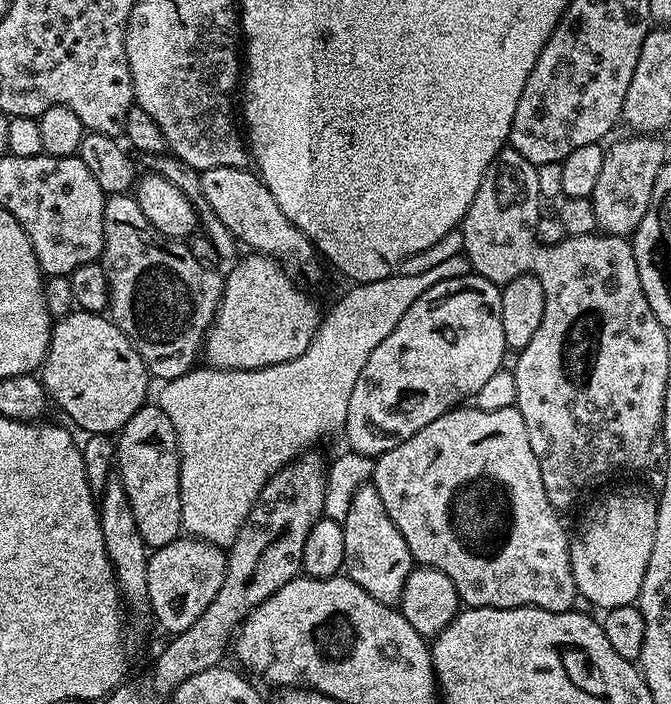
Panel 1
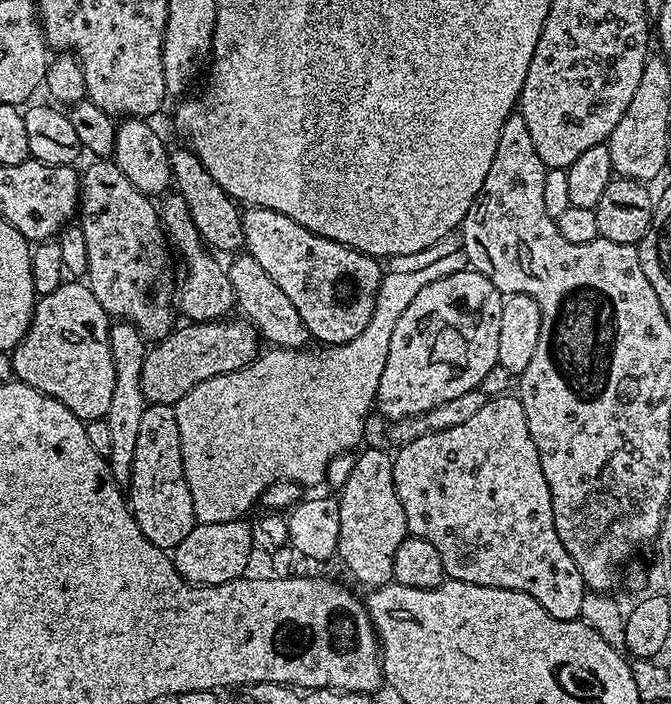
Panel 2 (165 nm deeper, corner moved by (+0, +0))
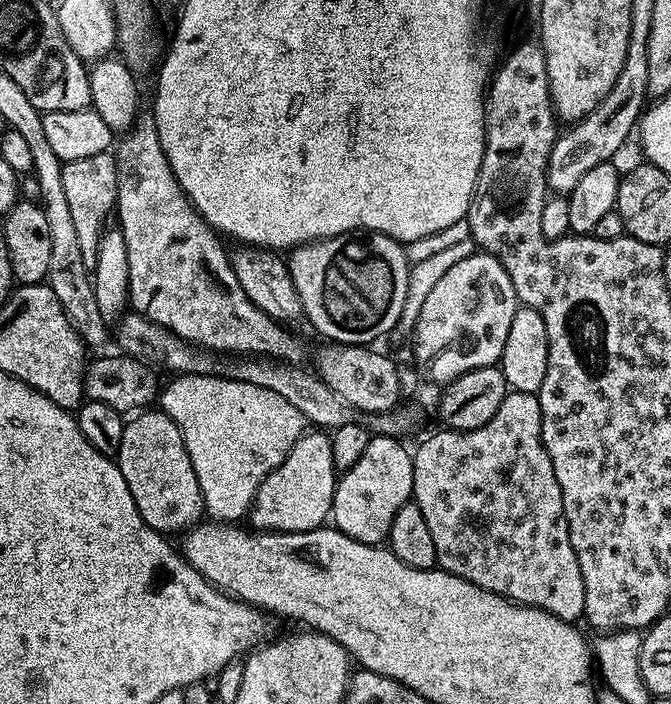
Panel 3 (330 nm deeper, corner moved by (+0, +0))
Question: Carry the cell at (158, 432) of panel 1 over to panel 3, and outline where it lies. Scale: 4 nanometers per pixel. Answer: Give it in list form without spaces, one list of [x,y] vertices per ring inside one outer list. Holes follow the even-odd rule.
[[[140,410],[125,423],[122,446],[114,457],[130,486],[130,498],[138,506],[138,514],[153,530],[161,534],[183,533],[201,523],[205,515],[202,490],[186,454],[186,442],[176,423],[163,410]]]

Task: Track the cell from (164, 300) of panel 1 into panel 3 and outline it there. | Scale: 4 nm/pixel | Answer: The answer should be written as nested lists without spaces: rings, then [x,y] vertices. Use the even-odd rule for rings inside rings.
[[[107,150],[86,158],[78,158],[77,161],[70,161],[61,167],[60,177],[62,190],[66,190],[66,203],[70,206],[70,215],[74,218],[78,243],[82,245],[82,262],[86,262],[88,269],[95,269],[100,238],[109,223],[108,216],[110,220],[116,206],[118,174],[115,155]]]

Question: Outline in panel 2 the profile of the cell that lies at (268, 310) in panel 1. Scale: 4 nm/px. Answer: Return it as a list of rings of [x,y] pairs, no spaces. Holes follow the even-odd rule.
[[[232,319],[188,322],[185,328],[177,327],[164,339],[155,341],[145,351],[142,362],[142,394],[145,401],[148,404],[175,406],[191,388],[198,386],[198,382],[248,367],[261,351],[262,340],[255,325],[248,320]]]

